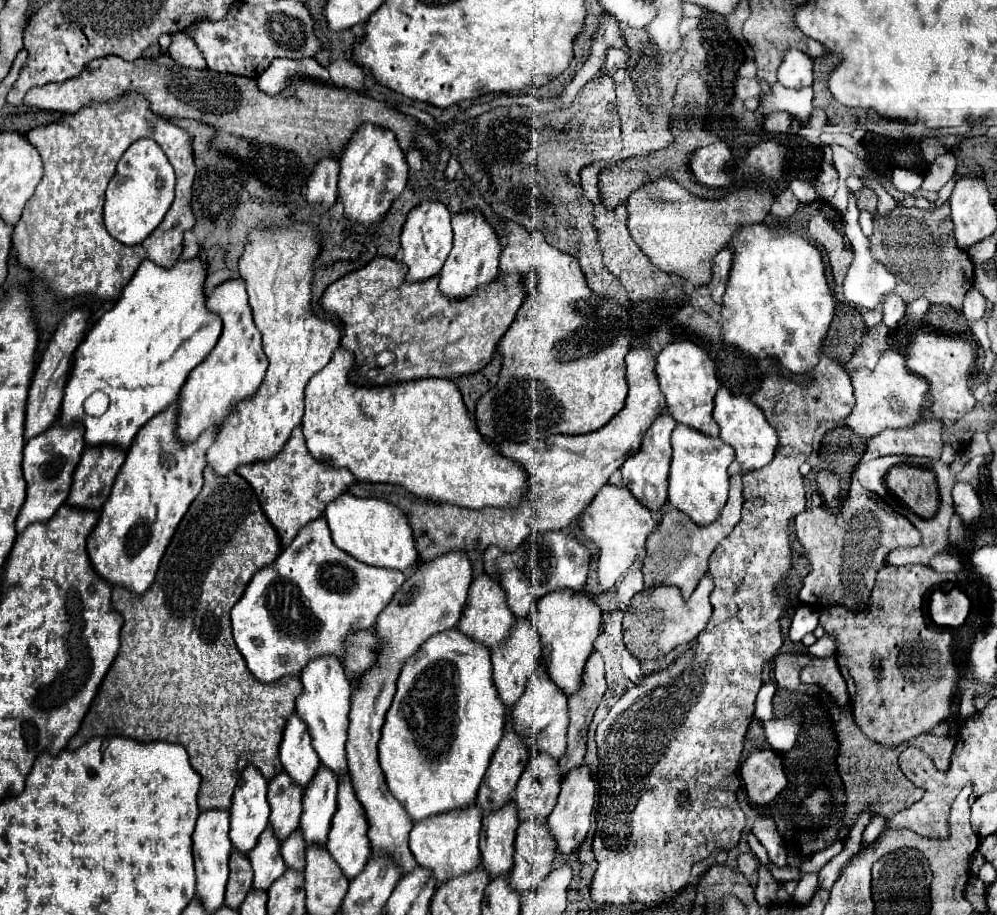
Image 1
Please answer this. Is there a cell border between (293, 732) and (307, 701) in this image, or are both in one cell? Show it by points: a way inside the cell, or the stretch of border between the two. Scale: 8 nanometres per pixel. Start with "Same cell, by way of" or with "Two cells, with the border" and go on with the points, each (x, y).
Two cells, with the border (295, 712), (298, 717), (302, 718), (302, 721), (306, 722), (308, 731), (313, 739), (314, 749), (320, 758), (321, 764)

